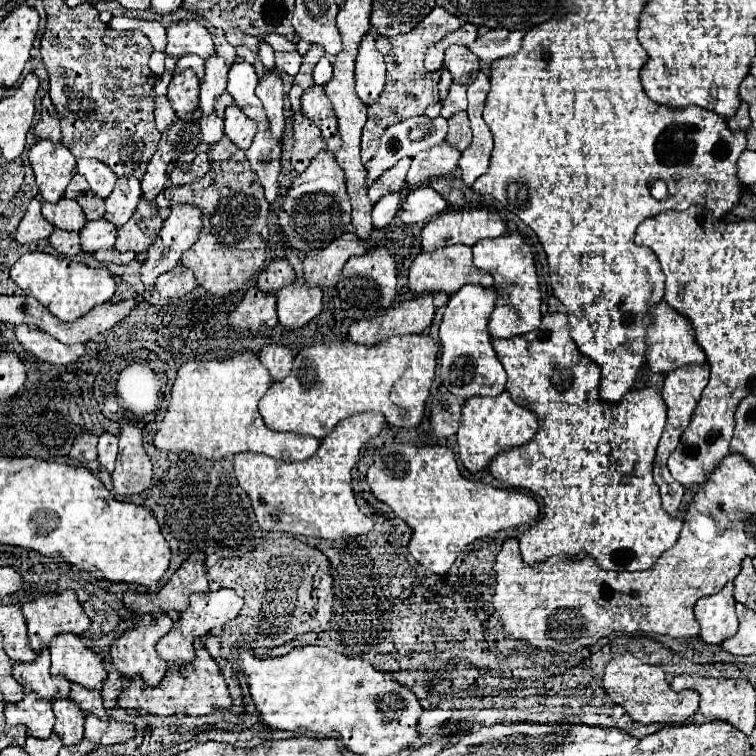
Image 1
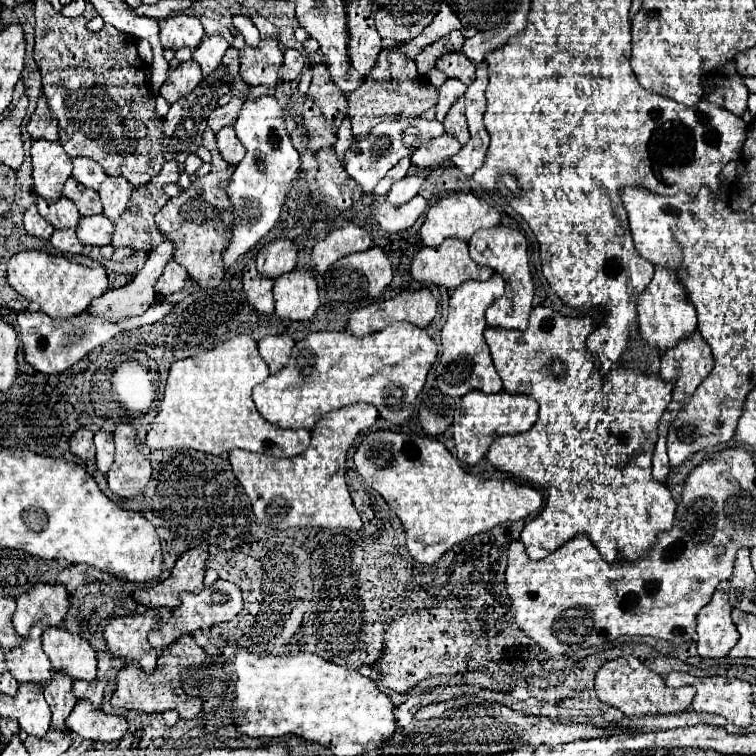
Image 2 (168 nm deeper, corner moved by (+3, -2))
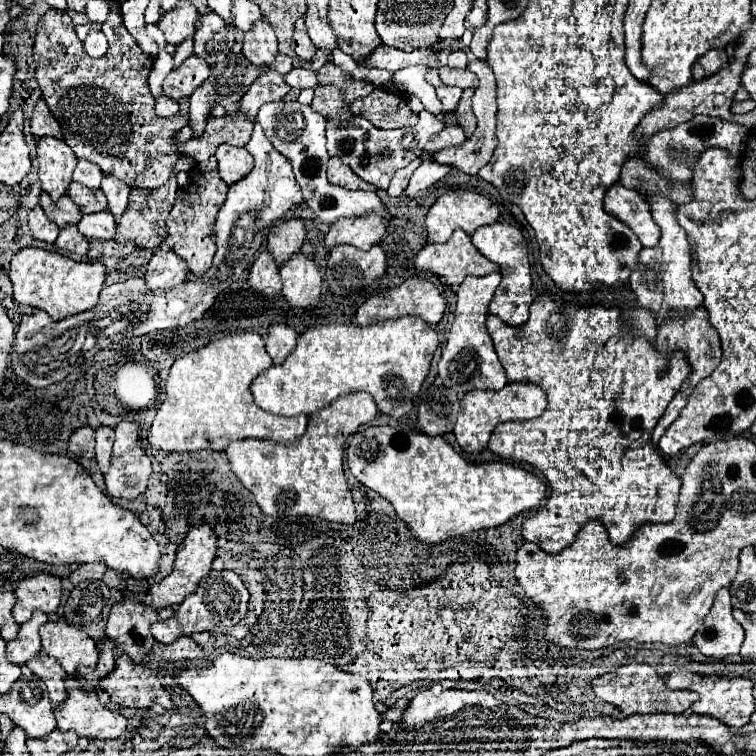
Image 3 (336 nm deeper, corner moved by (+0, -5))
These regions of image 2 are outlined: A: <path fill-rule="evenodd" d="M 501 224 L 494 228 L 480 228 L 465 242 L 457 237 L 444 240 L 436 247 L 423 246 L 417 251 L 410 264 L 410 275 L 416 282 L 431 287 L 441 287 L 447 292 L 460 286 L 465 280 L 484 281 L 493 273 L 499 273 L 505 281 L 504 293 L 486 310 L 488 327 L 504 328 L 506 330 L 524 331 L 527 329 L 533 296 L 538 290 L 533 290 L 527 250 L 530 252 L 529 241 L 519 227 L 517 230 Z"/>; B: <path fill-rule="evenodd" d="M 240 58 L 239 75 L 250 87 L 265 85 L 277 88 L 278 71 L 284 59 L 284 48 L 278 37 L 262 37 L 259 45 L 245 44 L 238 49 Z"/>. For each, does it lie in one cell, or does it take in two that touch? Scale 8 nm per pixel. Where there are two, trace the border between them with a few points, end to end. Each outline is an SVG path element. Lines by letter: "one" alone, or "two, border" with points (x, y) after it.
A: two, border (468, 242), (467, 249), (470, 256), (477, 263), (488, 266), (494, 272)
B: one

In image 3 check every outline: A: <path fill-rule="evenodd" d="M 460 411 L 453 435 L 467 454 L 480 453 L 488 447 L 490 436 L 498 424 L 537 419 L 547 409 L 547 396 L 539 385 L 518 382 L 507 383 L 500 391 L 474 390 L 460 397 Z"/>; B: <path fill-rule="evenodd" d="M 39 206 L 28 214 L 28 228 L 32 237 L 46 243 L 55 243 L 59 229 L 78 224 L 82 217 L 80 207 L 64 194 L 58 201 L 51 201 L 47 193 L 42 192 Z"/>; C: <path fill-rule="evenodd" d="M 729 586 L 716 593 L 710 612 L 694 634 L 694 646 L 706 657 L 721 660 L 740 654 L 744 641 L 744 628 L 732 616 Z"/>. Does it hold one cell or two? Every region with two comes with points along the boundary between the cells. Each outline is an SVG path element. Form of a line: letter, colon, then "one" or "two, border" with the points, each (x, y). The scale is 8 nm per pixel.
A: one
B: two, border (39, 206), (44, 214), (59, 228)
C: one

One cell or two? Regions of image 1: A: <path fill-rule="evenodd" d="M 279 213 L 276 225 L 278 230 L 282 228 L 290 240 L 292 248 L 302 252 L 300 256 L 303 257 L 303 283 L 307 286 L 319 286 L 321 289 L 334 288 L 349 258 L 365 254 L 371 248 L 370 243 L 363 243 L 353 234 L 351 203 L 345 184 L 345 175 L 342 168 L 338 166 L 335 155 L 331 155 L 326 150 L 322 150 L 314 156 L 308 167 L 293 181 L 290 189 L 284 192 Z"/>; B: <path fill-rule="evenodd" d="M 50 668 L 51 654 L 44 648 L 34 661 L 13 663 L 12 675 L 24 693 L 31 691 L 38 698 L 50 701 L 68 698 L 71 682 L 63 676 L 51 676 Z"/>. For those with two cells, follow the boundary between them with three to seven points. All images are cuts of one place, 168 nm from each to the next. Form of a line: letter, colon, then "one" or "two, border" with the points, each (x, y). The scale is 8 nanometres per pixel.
A: two, border (352, 233), (347, 231), (330, 241), (323, 248), (308, 252), (303, 257)
B: one

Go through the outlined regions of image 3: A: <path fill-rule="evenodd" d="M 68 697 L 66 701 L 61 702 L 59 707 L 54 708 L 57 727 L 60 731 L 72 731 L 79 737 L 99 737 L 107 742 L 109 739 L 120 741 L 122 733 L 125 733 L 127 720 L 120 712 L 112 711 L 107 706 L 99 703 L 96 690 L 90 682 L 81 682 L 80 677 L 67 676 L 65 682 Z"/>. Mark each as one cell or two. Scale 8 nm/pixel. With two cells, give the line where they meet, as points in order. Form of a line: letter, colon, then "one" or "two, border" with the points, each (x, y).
A: one

